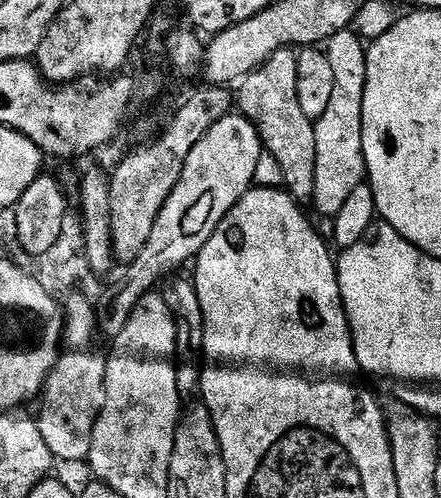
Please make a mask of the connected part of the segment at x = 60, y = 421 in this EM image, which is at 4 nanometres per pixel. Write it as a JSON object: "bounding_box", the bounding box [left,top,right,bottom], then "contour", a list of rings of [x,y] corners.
{"bounding_box":[36,351,107,460],"contour":[[[65,351],[44,383],[40,404],[40,416],[36,420],[42,434],[42,442],[53,457],[65,456],[68,460],[87,457],[92,441],[92,431],[106,398],[107,359],[96,352]]]}

